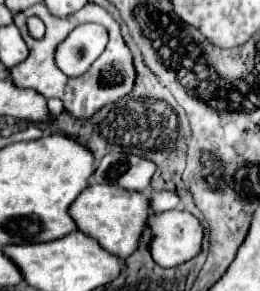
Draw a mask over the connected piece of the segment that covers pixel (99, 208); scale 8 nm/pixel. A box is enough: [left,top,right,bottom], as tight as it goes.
[69,186,149,258]

